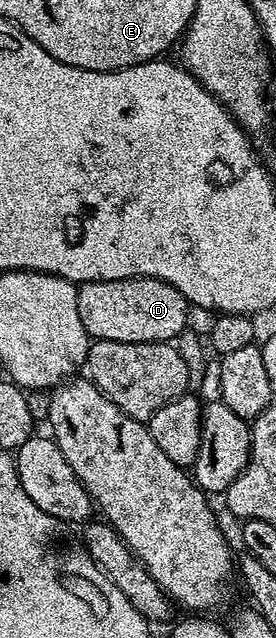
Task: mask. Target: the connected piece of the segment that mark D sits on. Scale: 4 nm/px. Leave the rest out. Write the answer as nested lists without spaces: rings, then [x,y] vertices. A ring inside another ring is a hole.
[[[126,278],[125,280],[97,280],[84,282],[77,289],[77,312],[81,312],[81,324],[92,340],[121,340],[122,342],[170,342],[174,343],[188,329],[189,303],[177,288],[156,278]]]

